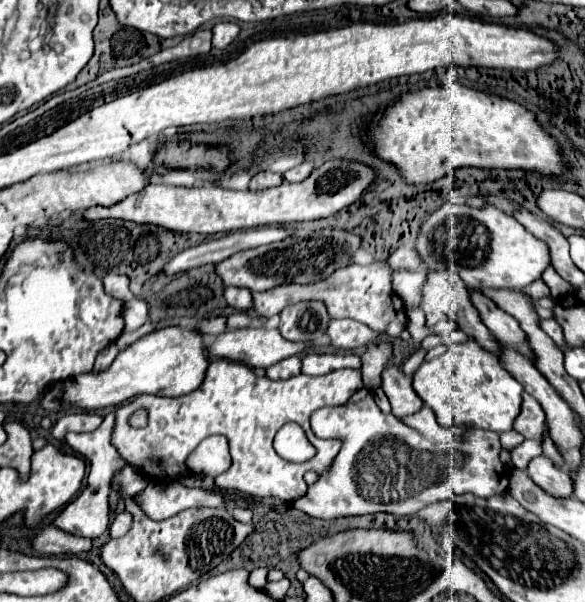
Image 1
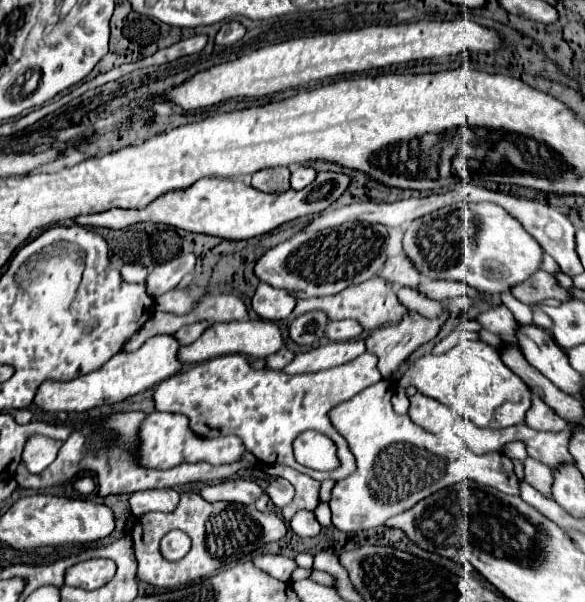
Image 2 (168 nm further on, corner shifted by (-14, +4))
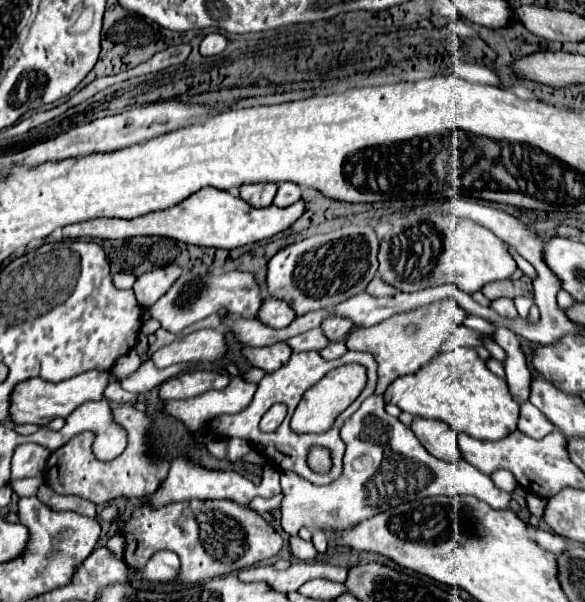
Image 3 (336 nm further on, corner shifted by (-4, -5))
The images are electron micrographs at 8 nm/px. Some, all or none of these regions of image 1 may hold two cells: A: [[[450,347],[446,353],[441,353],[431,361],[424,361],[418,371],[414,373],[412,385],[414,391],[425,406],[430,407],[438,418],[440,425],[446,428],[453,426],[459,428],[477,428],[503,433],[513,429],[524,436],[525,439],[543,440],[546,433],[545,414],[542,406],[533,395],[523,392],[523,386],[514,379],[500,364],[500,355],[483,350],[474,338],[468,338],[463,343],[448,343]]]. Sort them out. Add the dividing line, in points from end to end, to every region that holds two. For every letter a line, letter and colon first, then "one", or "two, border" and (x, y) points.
A: two, border (523, 392), (520, 410), (512, 423), (513, 427)

